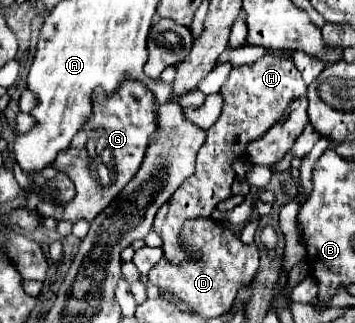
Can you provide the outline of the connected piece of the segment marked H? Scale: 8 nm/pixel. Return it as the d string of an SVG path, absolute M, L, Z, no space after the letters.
M284 50L282 56L264 54L252 64L234 66L220 90L224 98L222 114L218 122L206 130L206 142L196 156L196 172L170 196L170 200L158 210L152 230L162 238L162 250L168 262L180 266L182 260L190 260L190 252L182 246L182 226L186 220L212 218L216 206L232 196L232 184L236 172L232 164L246 154L246 144L260 140L276 122L282 120L288 104L306 96L306 84L292 62L292 52Z

